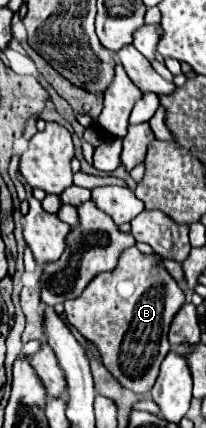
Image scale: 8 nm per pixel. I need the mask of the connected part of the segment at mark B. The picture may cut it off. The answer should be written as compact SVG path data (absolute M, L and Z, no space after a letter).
M130 247L120 255L118 267L100 273L78 299L64 303L66 321L96 343L104 367L130 391L148 393L158 377L160 363L170 351L168 327L184 303L184 291L166 271L162 257L144 255Z

